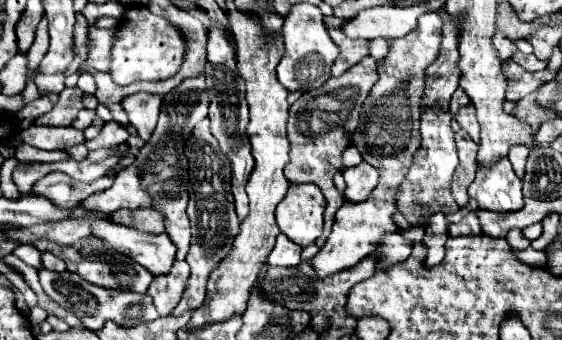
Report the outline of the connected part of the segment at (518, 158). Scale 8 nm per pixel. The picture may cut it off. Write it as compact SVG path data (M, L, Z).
M512 146L512 150L508 152L508 160L512 162L514 172L518 174L518 178L522 178L522 176L524 176L526 156L528 156L528 148L526 148L526 146Z

